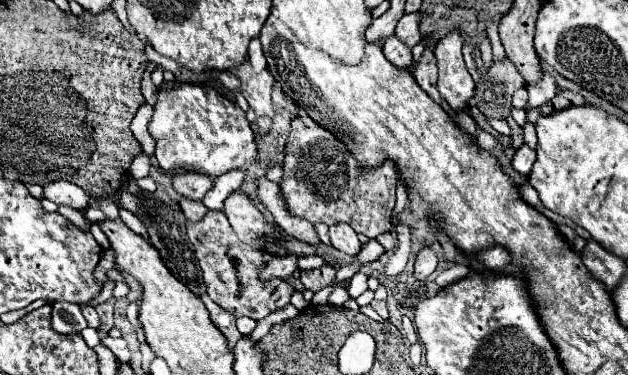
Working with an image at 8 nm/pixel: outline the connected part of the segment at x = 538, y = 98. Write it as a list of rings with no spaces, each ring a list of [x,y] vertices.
[[[540,66],[540,68],[542,68],[542,80],[536,82],[536,84],[528,84],[528,86],[526,86],[526,90],[528,90],[528,94],[530,94],[528,108],[538,108],[538,106],[550,102],[550,100],[556,96],[556,92],[558,92],[554,74],[548,72],[544,66]]]

